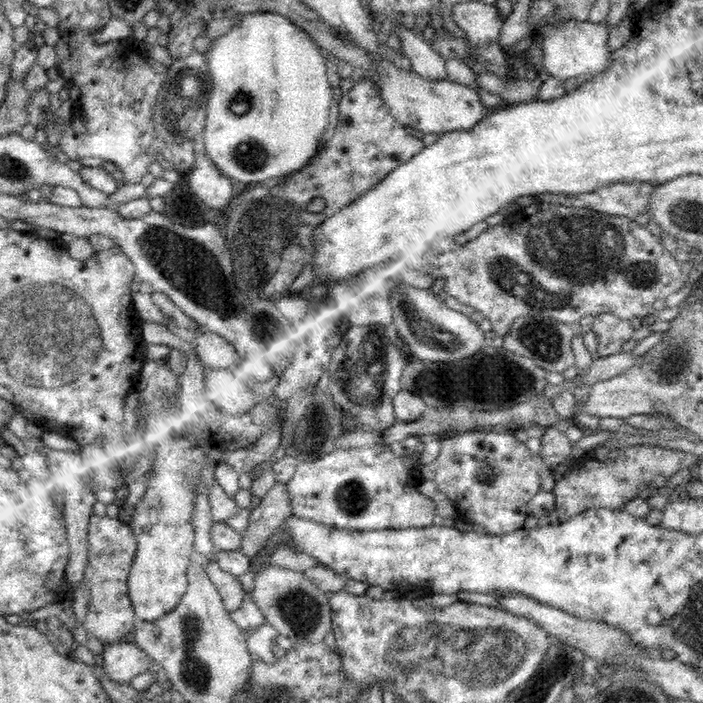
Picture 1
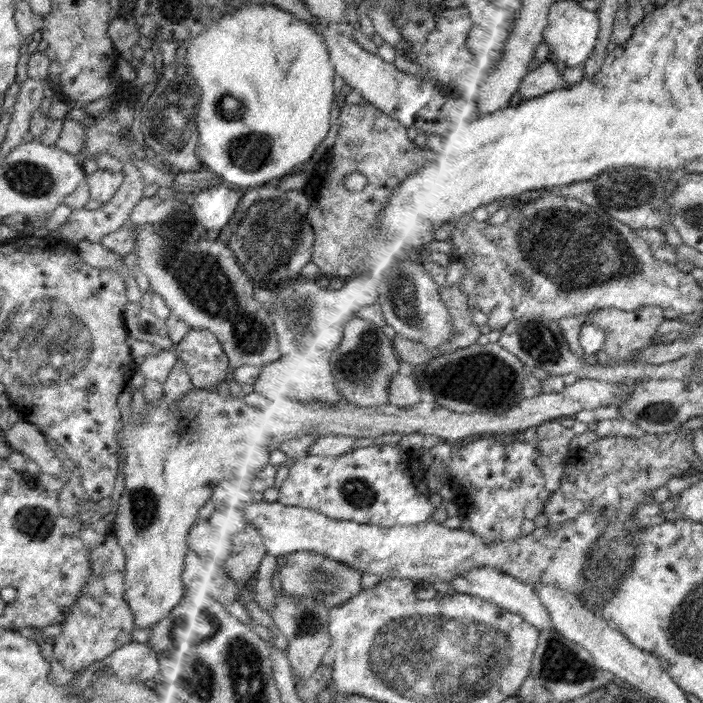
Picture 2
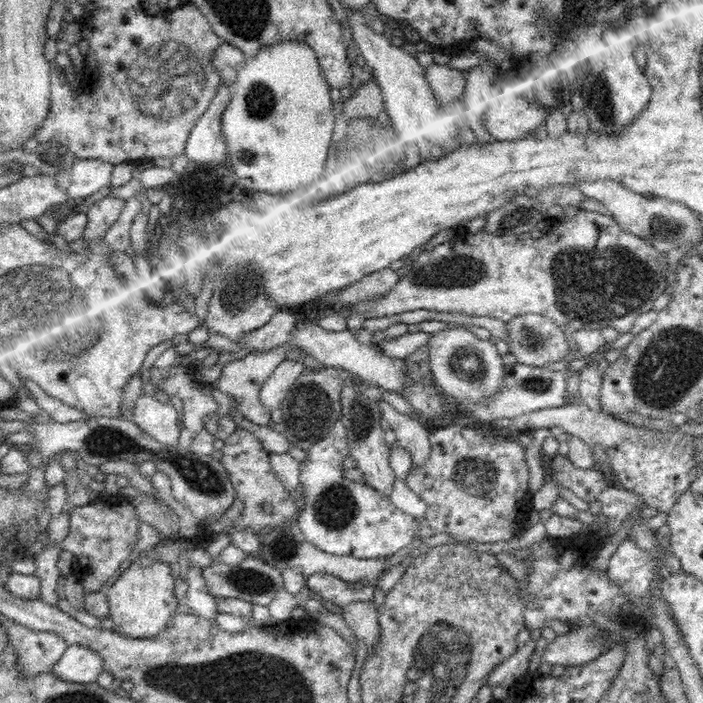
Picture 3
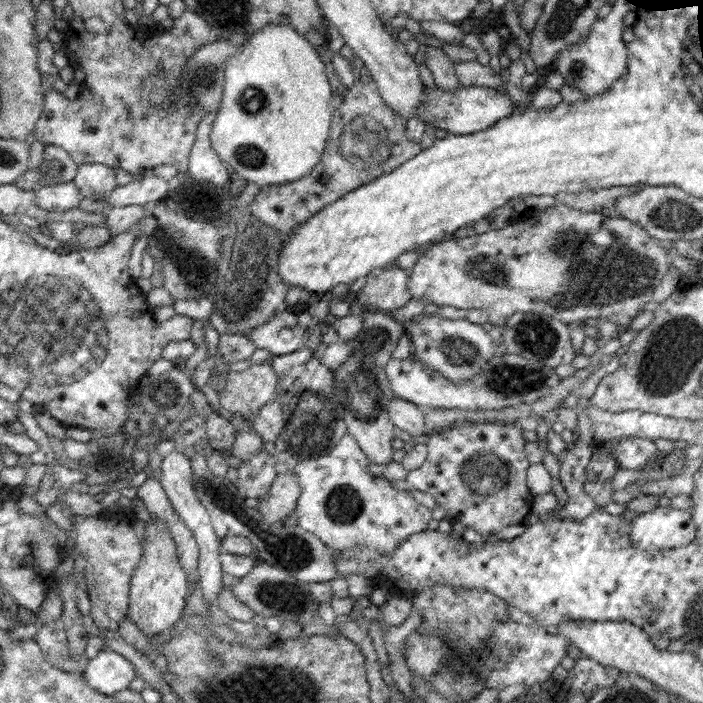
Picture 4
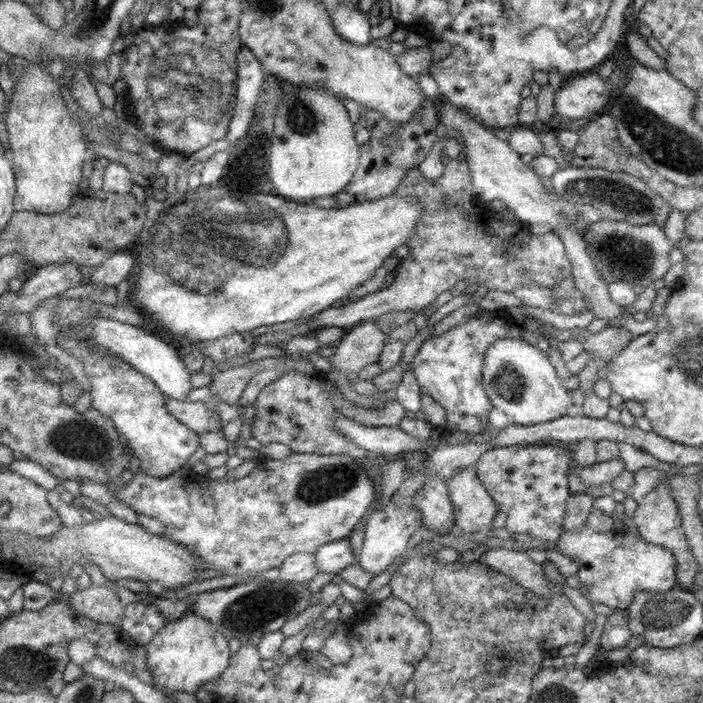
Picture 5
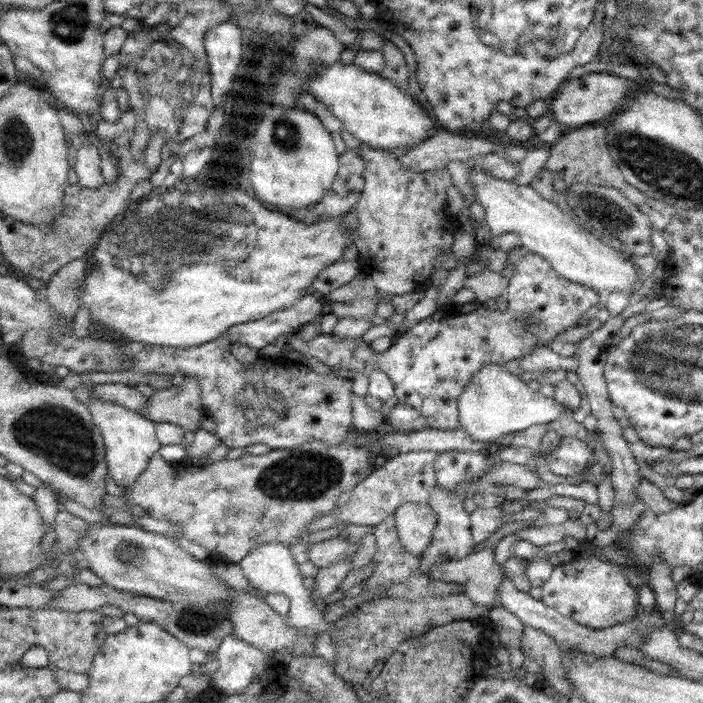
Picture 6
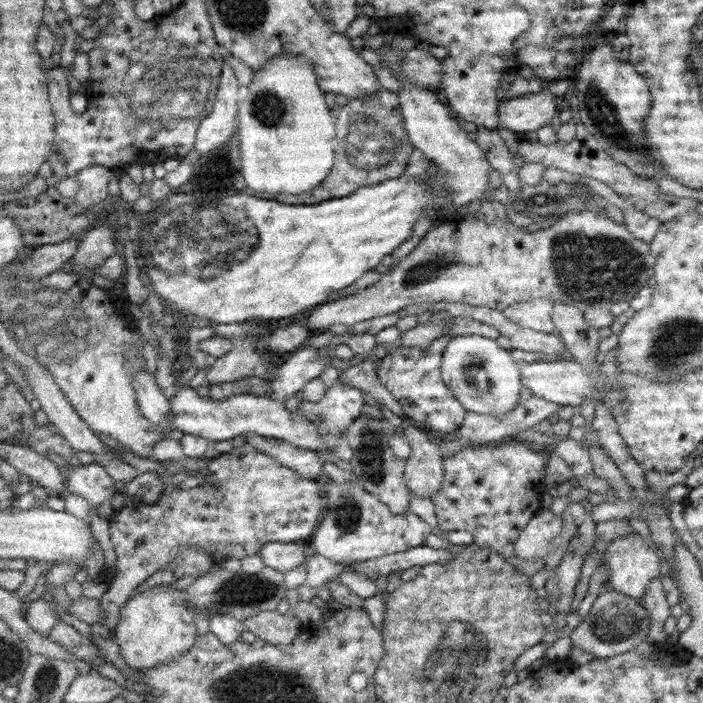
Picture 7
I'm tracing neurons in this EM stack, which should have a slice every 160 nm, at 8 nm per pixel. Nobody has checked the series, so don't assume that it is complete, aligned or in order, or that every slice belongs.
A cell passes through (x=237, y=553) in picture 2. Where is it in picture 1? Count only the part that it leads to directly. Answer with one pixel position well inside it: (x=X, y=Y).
(x=264, y=521)

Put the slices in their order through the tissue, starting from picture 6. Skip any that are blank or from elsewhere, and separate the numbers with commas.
6, 5, 7, 3, 4, 1, 2

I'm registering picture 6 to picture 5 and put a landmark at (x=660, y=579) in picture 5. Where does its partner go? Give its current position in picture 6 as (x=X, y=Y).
(x=623, y=589)

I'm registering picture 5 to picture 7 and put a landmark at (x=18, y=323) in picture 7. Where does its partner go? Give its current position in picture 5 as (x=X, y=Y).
(x=47, y=332)

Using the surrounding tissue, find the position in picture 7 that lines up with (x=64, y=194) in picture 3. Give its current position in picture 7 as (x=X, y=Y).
(x=69, y=205)

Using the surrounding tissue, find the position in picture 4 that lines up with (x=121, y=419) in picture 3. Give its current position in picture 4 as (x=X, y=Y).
(x=127, y=433)

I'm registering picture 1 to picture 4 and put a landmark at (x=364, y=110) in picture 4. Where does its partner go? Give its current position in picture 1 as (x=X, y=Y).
(x=360, y=112)

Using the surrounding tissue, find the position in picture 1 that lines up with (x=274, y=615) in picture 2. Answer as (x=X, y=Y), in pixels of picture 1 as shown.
(x=275, y=619)

